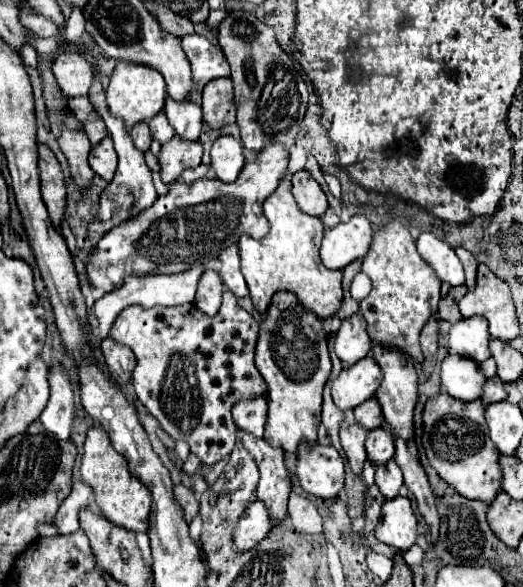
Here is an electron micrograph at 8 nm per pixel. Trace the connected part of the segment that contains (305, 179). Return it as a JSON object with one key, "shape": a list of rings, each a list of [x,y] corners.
{"shape":[[[297,171],[291,179],[293,183],[293,197],[299,205],[299,209],[307,215],[317,215],[321,217],[327,209],[327,197],[319,183],[311,177],[307,171]]]}

